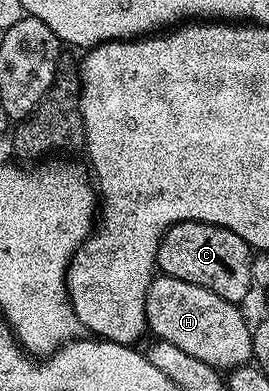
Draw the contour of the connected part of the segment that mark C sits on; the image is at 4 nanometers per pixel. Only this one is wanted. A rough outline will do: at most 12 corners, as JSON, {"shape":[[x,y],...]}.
{"shape":[[207,221],[158,245],[165,276],[235,303],[252,290],[251,247]]}

